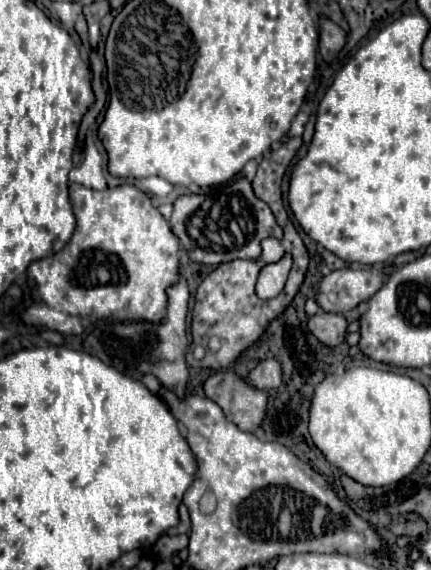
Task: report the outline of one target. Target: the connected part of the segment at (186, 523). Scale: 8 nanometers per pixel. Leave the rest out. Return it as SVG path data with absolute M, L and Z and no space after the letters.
M180 506L180 522L176 524L176 526L172 526L166 534L170 534L170 536L178 536L178 534L186 534L188 530L190 530L190 516L188 516L188 510L186 510L186 506Z

